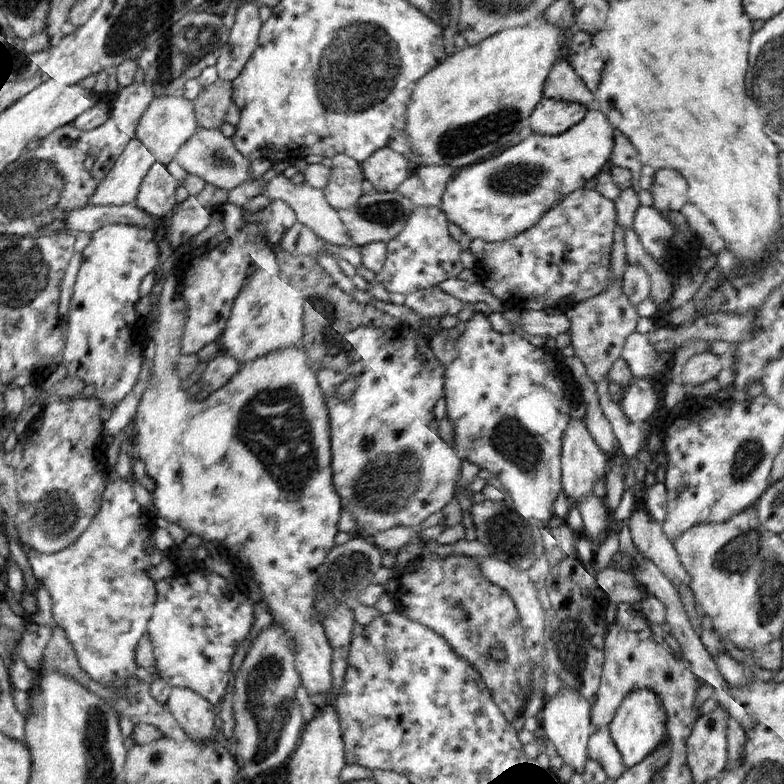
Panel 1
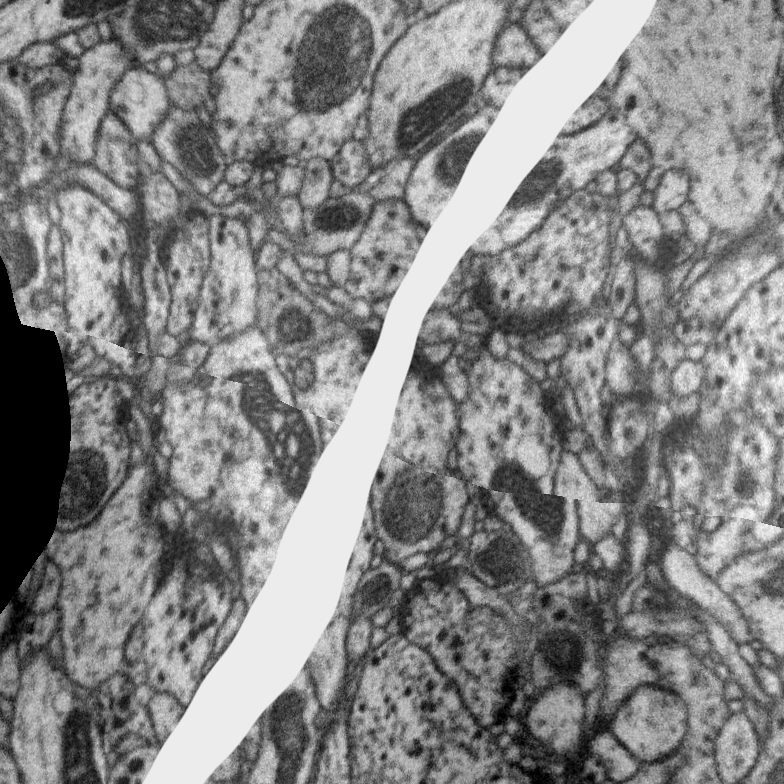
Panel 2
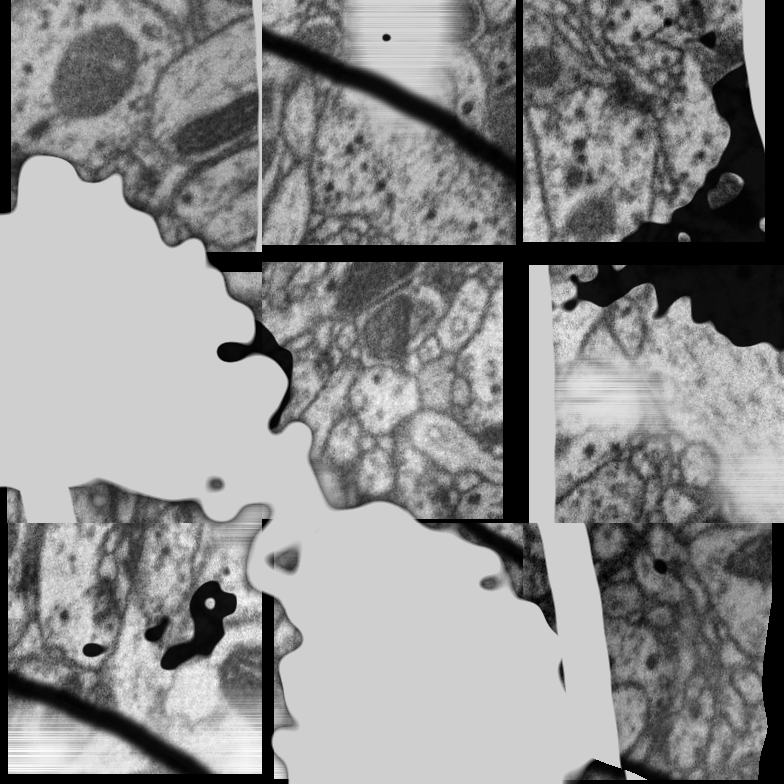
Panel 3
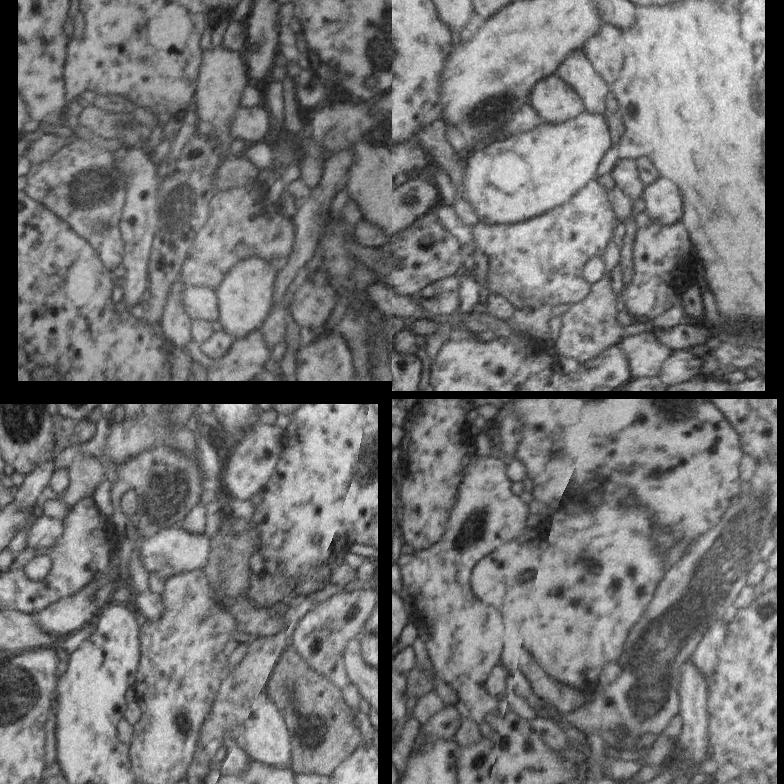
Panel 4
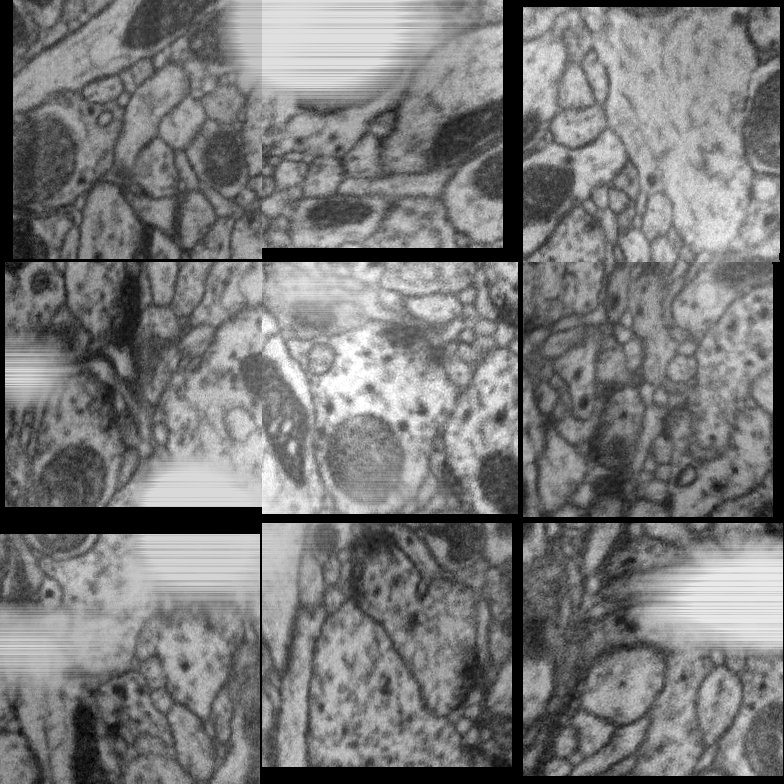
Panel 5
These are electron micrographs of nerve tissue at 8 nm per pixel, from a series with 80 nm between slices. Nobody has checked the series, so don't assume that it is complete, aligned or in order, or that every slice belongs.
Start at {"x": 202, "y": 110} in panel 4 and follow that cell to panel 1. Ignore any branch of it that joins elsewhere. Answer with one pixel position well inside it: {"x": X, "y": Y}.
{"x": 583, "y": 462}

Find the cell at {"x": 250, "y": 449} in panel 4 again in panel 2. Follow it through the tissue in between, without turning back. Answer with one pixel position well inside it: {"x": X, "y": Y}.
{"x": 221, "y": 36}

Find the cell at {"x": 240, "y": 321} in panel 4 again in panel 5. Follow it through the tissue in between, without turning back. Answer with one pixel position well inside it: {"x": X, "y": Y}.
{"x": 623, "y": 681}

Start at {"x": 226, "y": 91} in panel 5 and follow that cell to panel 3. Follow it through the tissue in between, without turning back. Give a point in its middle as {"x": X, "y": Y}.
{"x": 435, "y": 379}

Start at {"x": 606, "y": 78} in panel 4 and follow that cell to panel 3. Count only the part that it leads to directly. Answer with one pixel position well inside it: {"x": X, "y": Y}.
{"x": 627, "y": 325}

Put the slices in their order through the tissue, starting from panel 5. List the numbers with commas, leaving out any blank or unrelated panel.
5, 2, 1, 3, 4

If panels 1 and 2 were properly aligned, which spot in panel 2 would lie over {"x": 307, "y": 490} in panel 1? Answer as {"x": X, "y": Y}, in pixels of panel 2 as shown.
{"x": 305, "y": 472}

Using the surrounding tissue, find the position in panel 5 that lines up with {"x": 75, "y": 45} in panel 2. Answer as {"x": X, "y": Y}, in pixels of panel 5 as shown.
{"x": 133, "y": 81}

